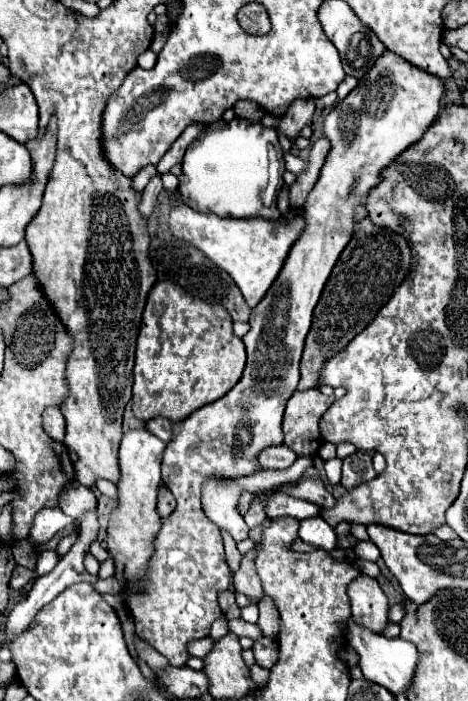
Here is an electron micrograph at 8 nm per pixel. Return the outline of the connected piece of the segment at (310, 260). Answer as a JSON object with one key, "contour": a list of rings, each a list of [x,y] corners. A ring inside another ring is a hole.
{"contour":[[[384,51],[374,61],[370,71],[366,71],[366,75],[360,79],[358,87],[354,87],[348,93],[348,97],[330,111],[330,115],[324,121],[324,133],[330,139],[332,149],[322,167],[318,183],[314,185],[304,203],[306,229],[290,249],[290,255],[274,285],[268,289],[264,299],[252,309],[250,331],[242,337],[248,353],[248,363],[240,383],[234,385],[232,391],[228,391],[228,395],[224,395],[222,399],[216,399],[200,407],[198,411],[190,413],[188,419],[172,425],[172,441],[166,445],[162,459],[162,481],[176,497],[176,509],[162,519],[164,525],[156,537],[156,553],[150,559],[150,573],[144,583],[146,593],[128,597],[126,601],[136,623],[136,635],[150,647],[154,647],[158,653],[162,653],[172,667],[186,667],[186,661],[190,659],[190,653],[186,649],[188,641],[210,635],[212,623],[224,615],[218,605],[218,593],[226,591],[230,585],[230,567],[224,557],[222,535],[218,527],[202,511],[200,503],[202,483],[210,477],[226,481],[258,473],[262,469],[258,463],[260,451],[284,443],[282,415],[286,401],[292,397],[300,381],[298,363],[302,357],[304,339],[310,331],[312,311],[320,299],[324,283],[338,255],[350,241],[354,227],[354,209],[364,201],[368,191],[374,185],[378,185],[382,167],[386,167],[392,159],[396,159],[406,147],[410,147],[410,143],[416,143],[424,135],[426,127],[430,127],[430,123],[438,117],[442,95],[444,83],[440,77],[422,71],[420,67],[408,63],[396,53]]]}

